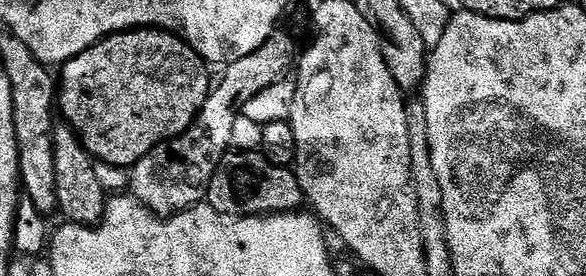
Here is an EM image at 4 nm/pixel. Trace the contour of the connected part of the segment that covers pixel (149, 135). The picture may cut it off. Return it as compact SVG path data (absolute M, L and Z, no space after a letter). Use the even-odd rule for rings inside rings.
M118 31L73 59L68 59L60 68L59 111L65 114L64 122L73 128L94 160L132 168L134 163L151 153L155 145L179 137L179 133L193 124L211 90L208 70L210 68L201 55L170 31Z

